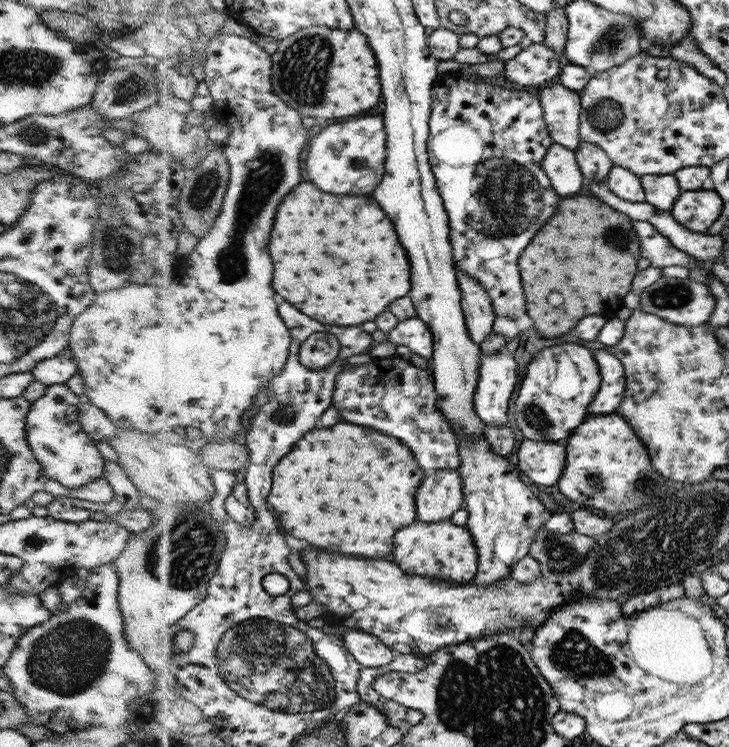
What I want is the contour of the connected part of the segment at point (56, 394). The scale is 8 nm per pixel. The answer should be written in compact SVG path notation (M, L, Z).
M50 385L44 396L31 402L26 419L28 444L44 472L71 489L102 477L106 464L97 442L83 431L78 416L80 404L78 395L73 391L65 389L64 386Z

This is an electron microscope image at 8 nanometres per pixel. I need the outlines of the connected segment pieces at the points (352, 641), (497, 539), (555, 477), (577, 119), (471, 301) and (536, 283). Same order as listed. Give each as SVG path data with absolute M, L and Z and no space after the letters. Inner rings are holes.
M347 628L344 640L352 654L355 654L356 660L368 668L388 666L397 657L396 651L379 636L357 628Z
M484 434L475 438L460 436L460 470L464 477L464 500L468 510L467 529L479 551L478 572L474 583L482 586L495 584L511 576L513 566L529 555L533 538L544 524L542 502L526 488L518 472L512 472L512 462L491 450Z
M524 439L518 454L519 469L530 483L554 486L563 476L564 464L567 464L566 451L562 444Z
M560 82L538 90L548 130L554 144L578 149L582 144L579 125L582 124L582 98L579 91L565 87Z
M458 264L456 268L467 330L472 340L479 345L492 332L494 310L491 300L488 299L488 293L484 292L484 287L480 287L480 283L472 280L463 270L459 270Z
M586 196L561 200L564 202L556 210L556 218L536 234L536 242L528 246L528 254L519 259L520 274L524 274L524 286L528 286L528 310L532 310L532 318L536 318L536 326L540 326L544 338L566 334L582 316L622 308L622 298L640 272L640 262L644 263L632 222L616 212L615 207ZM552 292L562 296L564 302L560 306L548 302Z

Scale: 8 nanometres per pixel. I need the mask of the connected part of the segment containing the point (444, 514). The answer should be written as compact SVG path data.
M450 469L427 472L416 502L420 502L422 522L450 520L456 510L462 508L462 480Z

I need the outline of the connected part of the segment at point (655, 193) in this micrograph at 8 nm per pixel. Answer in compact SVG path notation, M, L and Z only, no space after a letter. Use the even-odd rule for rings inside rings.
M645 174L642 183L646 201L660 210L671 212L682 192L677 178L674 175Z

